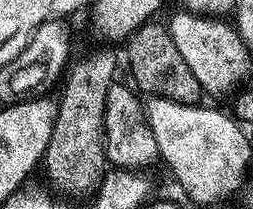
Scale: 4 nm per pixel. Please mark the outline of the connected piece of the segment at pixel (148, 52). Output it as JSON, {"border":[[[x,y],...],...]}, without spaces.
{"border":[[[153,19],[139,25],[123,42],[122,57],[123,60],[124,57],[128,60],[128,69],[132,72],[131,84],[148,97],[165,97],[183,105],[195,105],[202,97],[198,79],[194,79],[190,67],[186,67],[182,54],[178,52],[178,47],[174,47],[174,39],[168,34],[167,28],[158,22],[159,20]]]}

